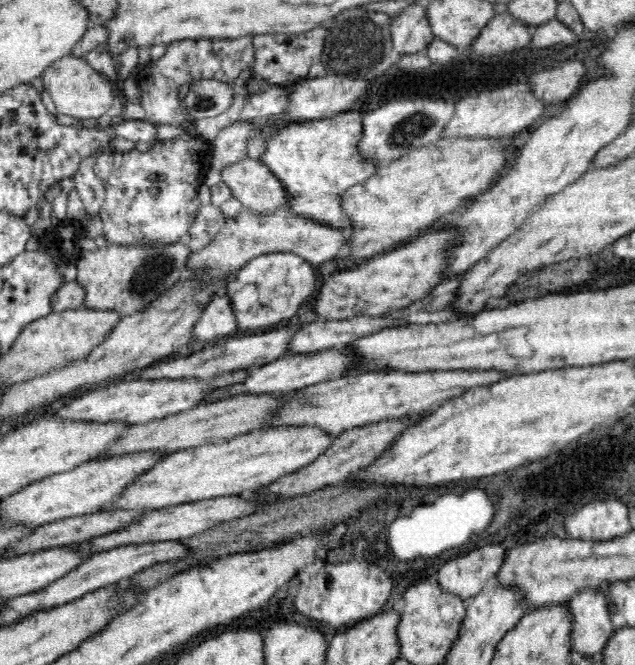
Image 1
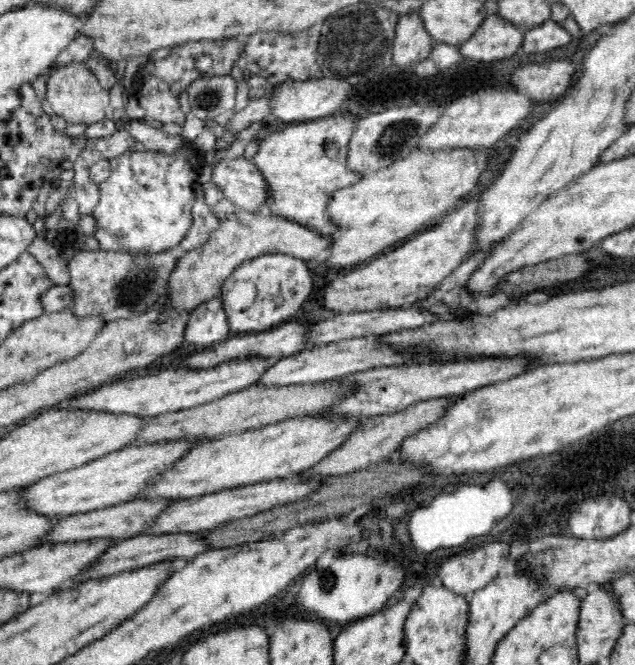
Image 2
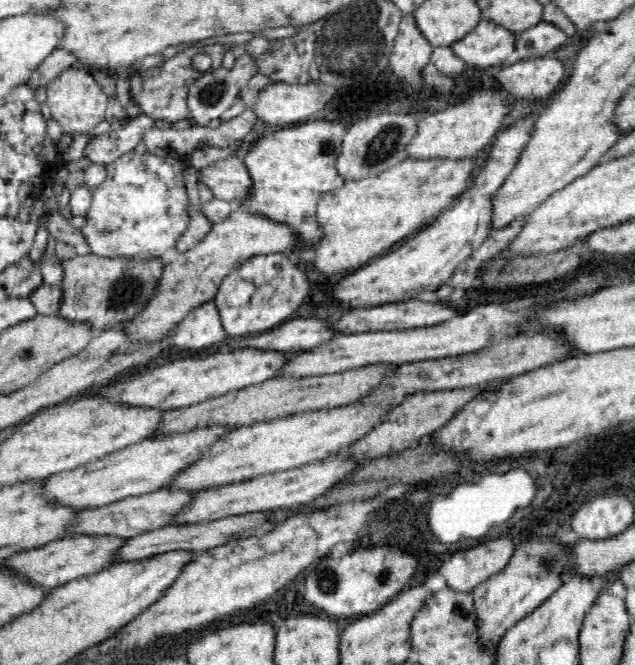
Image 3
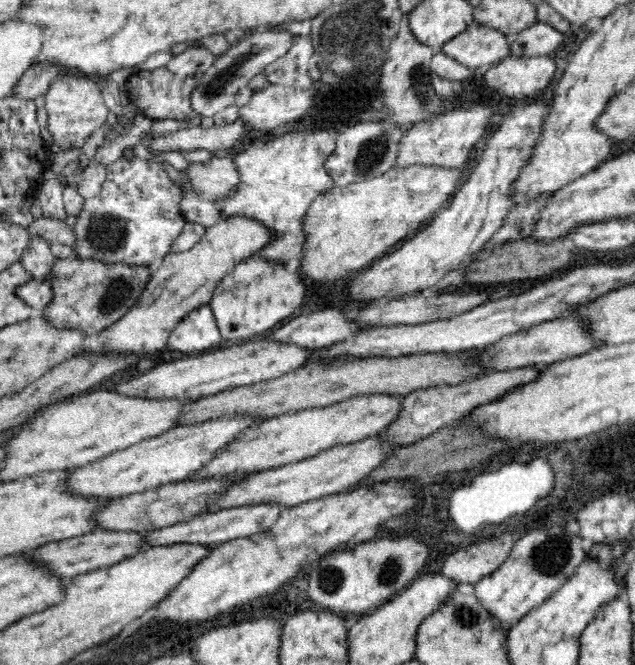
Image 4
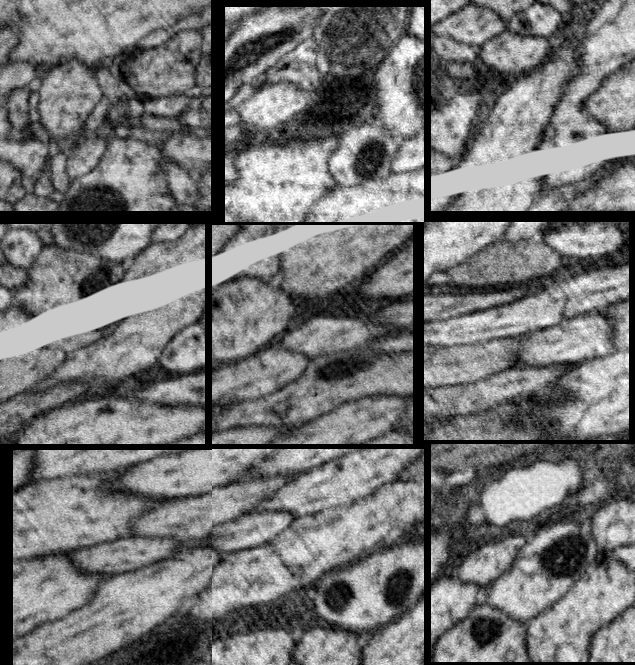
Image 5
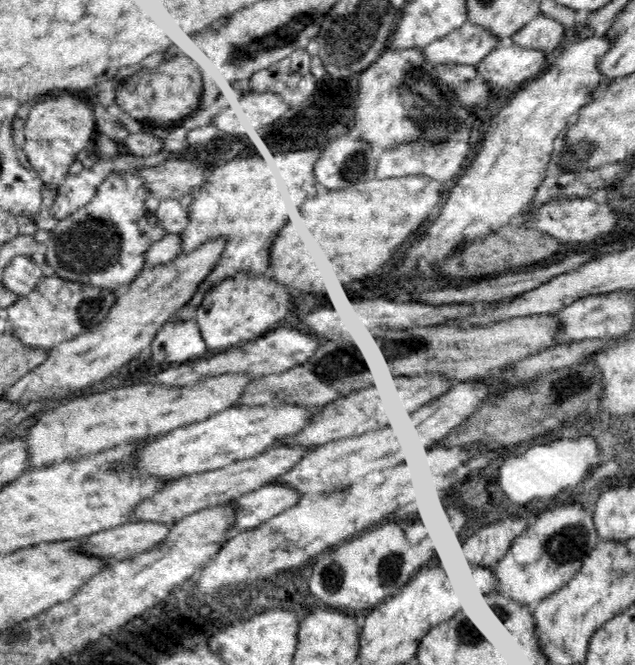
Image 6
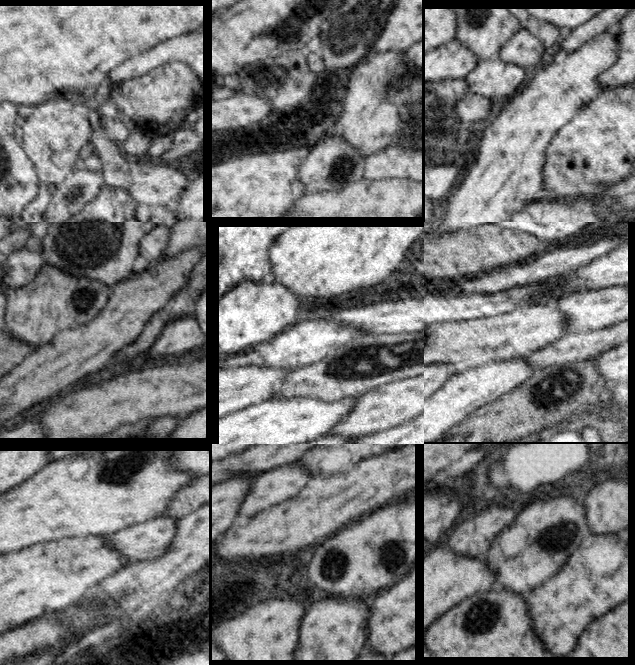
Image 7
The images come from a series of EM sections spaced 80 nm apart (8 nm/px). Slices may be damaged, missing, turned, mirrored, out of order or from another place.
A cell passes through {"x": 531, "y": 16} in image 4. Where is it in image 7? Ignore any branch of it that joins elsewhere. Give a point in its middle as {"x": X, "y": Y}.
{"x": 484, "y": 26}

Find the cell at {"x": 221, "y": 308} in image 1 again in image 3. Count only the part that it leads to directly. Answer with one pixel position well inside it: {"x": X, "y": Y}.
{"x": 202, "y": 328}

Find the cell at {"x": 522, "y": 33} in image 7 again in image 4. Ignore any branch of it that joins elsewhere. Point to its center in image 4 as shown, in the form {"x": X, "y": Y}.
{"x": 538, "y": 40}

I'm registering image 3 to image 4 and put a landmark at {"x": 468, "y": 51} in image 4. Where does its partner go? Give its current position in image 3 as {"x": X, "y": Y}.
{"x": 468, "y": 51}

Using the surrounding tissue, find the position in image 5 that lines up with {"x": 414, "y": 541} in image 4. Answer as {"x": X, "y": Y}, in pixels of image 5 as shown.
{"x": 418, "y": 560}

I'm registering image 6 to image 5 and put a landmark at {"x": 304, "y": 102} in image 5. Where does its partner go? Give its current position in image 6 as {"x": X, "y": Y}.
{"x": 297, "y": 106}

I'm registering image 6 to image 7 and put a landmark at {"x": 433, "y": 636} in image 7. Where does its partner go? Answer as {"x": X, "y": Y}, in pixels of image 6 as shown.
{"x": 430, "y": 651}

